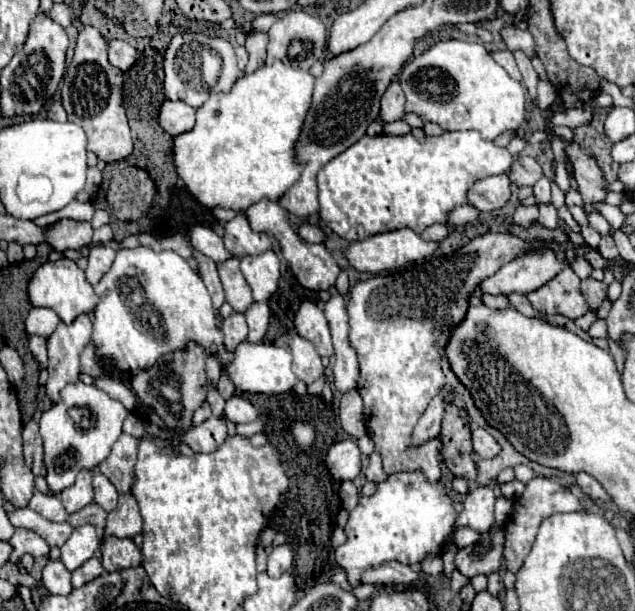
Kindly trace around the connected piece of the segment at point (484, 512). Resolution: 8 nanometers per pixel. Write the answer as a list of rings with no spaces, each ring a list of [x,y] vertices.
[[[480,486],[476,490],[470,490],[466,500],[462,502],[464,510],[458,514],[448,542],[452,542],[454,532],[464,526],[478,530],[478,532],[488,532],[494,522],[494,500],[496,498],[494,498],[494,492],[490,486]]]

